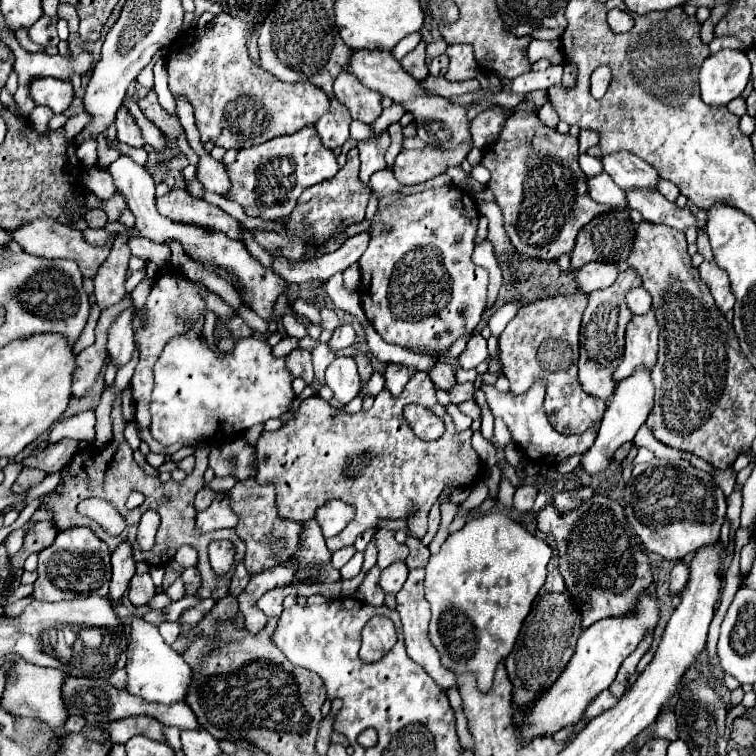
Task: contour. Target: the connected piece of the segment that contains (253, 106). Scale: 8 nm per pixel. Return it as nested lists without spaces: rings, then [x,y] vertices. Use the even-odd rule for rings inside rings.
[[[229,14],[215,16],[205,28],[191,30],[193,40],[181,42],[179,38],[167,50],[169,90],[175,96],[185,96],[195,110],[195,124],[201,134],[201,142],[215,142],[225,148],[249,148],[263,144],[269,138],[281,134],[293,134],[303,126],[315,126],[315,122],[327,114],[329,98],[323,90],[309,82],[285,84],[275,80],[273,74],[257,68],[247,54],[245,34],[251,30],[247,22]]]

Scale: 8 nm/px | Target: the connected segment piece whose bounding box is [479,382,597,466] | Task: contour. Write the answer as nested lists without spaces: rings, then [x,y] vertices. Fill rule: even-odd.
[[[485,382],[479,388],[485,392],[485,398],[487,398],[487,404],[489,404],[493,416],[503,418],[503,422],[507,424],[507,428],[511,432],[513,442],[521,448],[521,452],[525,452],[525,456],[531,462],[555,466],[565,458],[581,454],[583,450],[587,450],[595,442],[595,436],[597,436],[595,428],[591,428],[591,430],[587,430],[585,434],[579,434],[579,436],[563,436],[557,430],[553,430],[553,426],[551,426],[551,422],[549,422],[549,418],[543,410],[545,382],[535,382],[531,386],[531,390],[527,390],[525,394],[519,394],[519,396],[515,396],[511,392],[499,392],[495,386],[485,384]]]

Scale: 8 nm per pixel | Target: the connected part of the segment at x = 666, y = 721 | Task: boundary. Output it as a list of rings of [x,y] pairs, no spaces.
[[[663,712],[663,714],[659,716],[659,720],[655,722],[653,736],[667,738],[667,740],[677,740],[677,738],[679,738],[679,724],[677,724],[675,714],[671,714],[671,712]]]

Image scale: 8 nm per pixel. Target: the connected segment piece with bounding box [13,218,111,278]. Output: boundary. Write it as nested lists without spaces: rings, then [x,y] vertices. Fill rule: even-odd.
[[[37,218],[35,222],[29,222],[27,226],[21,226],[19,230],[13,232],[13,240],[29,254],[35,256],[45,256],[45,258],[67,258],[67,260],[75,260],[79,264],[79,270],[83,272],[83,276],[93,278],[97,274],[97,268],[101,266],[101,262],[109,256],[111,244],[109,246],[91,246],[83,240],[81,232],[75,228],[69,228],[61,222],[57,222],[55,218]]]

